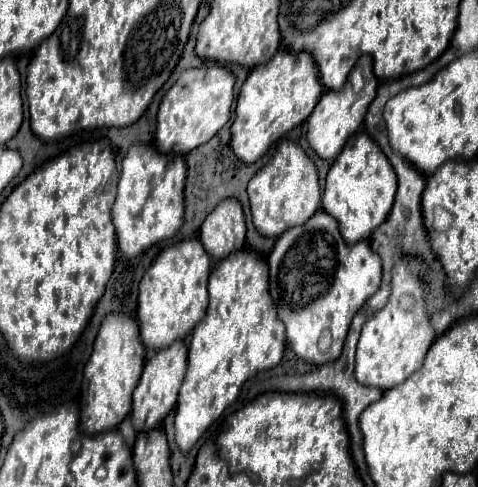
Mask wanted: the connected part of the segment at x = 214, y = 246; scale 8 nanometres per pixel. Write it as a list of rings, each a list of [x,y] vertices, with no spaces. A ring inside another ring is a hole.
[[[233,198],[223,200],[203,222],[199,240],[213,260],[223,260],[245,244],[245,218],[241,204]]]

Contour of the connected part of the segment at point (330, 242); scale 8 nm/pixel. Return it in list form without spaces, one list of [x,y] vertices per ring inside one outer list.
[[[319,210],[309,222],[289,228],[279,236],[269,254],[269,292],[273,296],[277,316],[285,324],[287,344],[293,352],[309,364],[327,364],[339,358],[343,342],[353,316],[365,306],[365,302],[379,290],[381,284],[381,256],[371,248],[369,240],[347,244],[341,238],[337,222],[327,212]]]

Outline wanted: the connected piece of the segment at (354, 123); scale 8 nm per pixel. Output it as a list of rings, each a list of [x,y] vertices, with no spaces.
[[[363,56],[359,60],[359,66],[361,66],[361,72],[363,72],[363,78],[365,78],[365,86],[359,94],[353,92],[351,88],[351,82],[347,82],[341,90],[337,92],[325,92],[321,96],[321,100],[317,102],[315,110],[311,112],[311,116],[307,118],[307,142],[309,146],[325,160],[335,160],[341,152],[341,148],[345,146],[345,142],[349,140],[351,134],[355,134],[359,130],[359,126],[363,124],[363,118],[365,118],[365,112],[369,108],[369,104],[373,102],[375,98],[375,90],[377,90],[377,78],[373,76],[373,64],[371,64],[371,58],[369,56]]]

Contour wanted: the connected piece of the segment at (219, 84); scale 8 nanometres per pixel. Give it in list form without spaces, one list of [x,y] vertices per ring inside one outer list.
[[[215,64],[195,70],[185,70],[161,100],[157,112],[157,130],[155,130],[157,152],[187,154],[197,146],[205,144],[207,140],[211,140],[227,124],[231,116],[233,84],[235,84],[235,76],[229,70]]]

